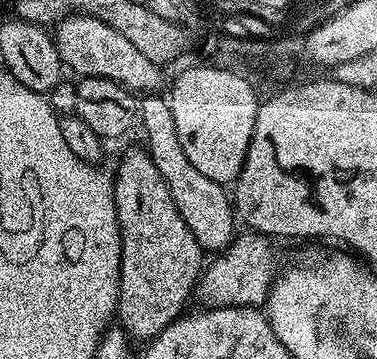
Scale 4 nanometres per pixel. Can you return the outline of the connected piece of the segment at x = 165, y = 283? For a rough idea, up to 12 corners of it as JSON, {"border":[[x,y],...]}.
{"border":[[146,147],[119,160],[118,327],[184,315],[205,252]]}

